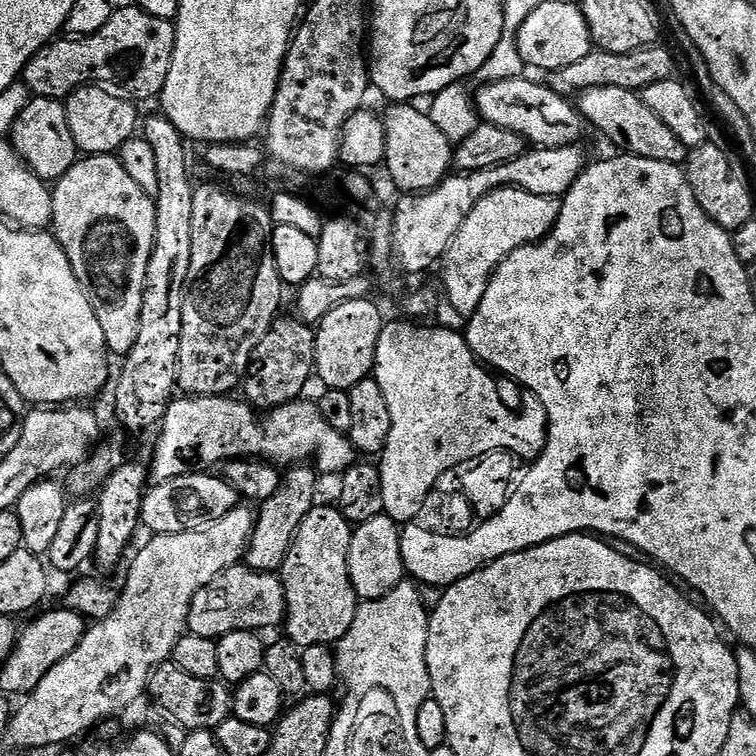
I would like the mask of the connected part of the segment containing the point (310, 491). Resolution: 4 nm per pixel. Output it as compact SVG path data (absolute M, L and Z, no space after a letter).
M296 466L287 473L286 479L281 483L278 494L274 498L263 501L255 513L256 524L252 527L252 537L248 539L246 553L247 567L255 572L279 573L284 565L286 554L296 537L296 531L302 526L306 514L317 503L316 500L316 476L318 472L312 466Z

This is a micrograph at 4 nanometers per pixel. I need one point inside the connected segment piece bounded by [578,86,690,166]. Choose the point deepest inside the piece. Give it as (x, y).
(622, 116)

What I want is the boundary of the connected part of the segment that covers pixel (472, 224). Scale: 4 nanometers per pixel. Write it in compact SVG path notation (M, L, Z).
M499 188L480 199L478 206L474 206L474 210L466 218L462 230L458 230L454 242L444 254L442 269L444 268L444 288L448 291L449 306L458 315L464 316L463 318L472 317L480 308L488 284L492 281L492 276L498 270L501 262L510 258L510 254L514 254L520 248L524 248L528 244L538 244L549 235L560 216L560 205L559 199L530 194L521 188Z

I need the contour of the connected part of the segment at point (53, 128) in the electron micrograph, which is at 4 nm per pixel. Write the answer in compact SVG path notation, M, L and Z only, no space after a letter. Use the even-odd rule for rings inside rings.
M32 97L14 126L10 143L23 158L28 169L45 182L55 182L63 178L78 159L74 134L70 134L70 122L66 122L64 104L50 98Z

